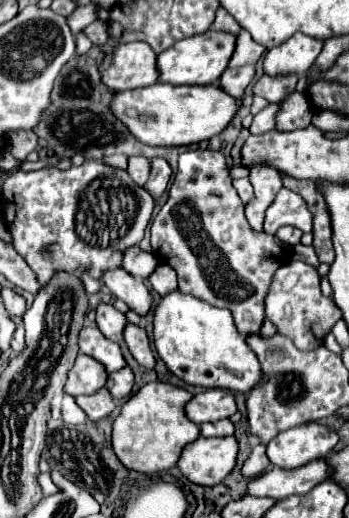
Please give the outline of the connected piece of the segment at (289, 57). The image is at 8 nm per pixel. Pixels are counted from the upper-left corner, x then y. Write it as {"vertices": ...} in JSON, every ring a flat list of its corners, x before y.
{"vertices":[[293,35,285,43,271,47,265,55,265,73,299,73,305,75,323,49,321,39,309,35]]}

